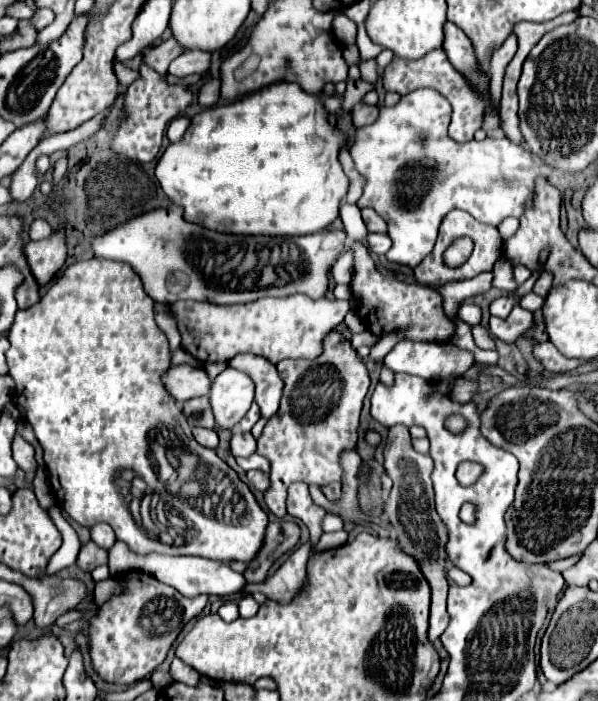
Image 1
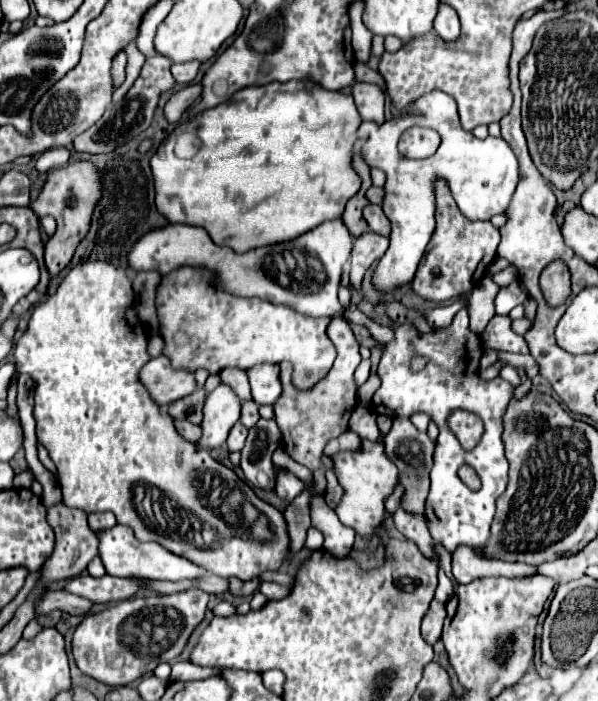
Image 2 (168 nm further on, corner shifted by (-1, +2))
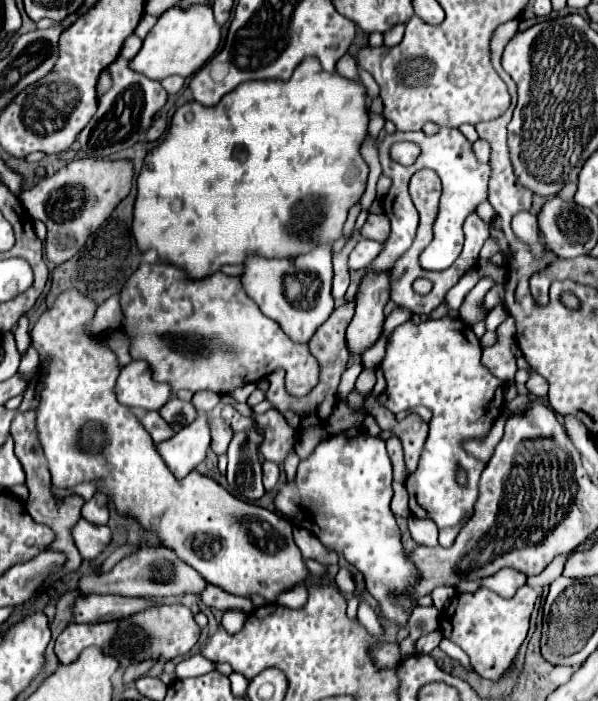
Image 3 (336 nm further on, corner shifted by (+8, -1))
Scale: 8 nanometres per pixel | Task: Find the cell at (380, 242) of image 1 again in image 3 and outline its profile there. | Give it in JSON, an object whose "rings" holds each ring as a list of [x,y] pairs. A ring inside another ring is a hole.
{"rings":[[[361,238],[357,242],[357,246],[353,248],[353,252],[349,254],[349,268],[351,270],[361,270],[361,268],[367,268],[375,258],[377,254],[381,252],[383,244],[379,242],[373,242],[373,240],[367,240],[367,238]]]}

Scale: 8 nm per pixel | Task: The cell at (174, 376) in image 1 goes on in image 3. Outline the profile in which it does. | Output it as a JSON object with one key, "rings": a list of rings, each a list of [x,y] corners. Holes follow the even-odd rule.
{"rings":[[[133,360],[131,364],[123,366],[117,378],[115,394],[125,406],[161,410],[161,406],[171,398],[171,388],[169,384],[155,382],[151,378],[151,366],[145,360]]]}

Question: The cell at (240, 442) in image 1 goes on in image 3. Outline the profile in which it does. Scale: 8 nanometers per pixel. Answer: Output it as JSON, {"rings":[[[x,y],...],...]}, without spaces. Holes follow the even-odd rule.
{"rings":[[[211,418],[211,428],[213,428],[213,442],[211,442],[211,450],[219,456],[227,452],[227,446],[233,438],[233,430],[229,428],[229,424],[225,424],[225,420],[221,418]]]}

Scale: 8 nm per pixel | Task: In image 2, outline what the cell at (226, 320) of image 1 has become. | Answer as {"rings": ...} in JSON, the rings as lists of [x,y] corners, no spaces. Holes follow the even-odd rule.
{"rings":[[[184,265],[182,269],[174,269],[174,273],[162,277],[156,289],[156,313],[160,321],[160,335],[164,339],[162,353],[170,359],[174,369],[186,369],[188,373],[206,369],[210,375],[220,375],[228,367],[248,371],[250,367],[260,363],[290,361],[295,373],[295,388],[298,391],[308,391],[318,381],[322,381],[322,377],[326,377],[336,359],[336,349],[326,335],[326,325],[330,321],[328,317],[312,319],[308,315],[286,309],[284,305],[270,305],[268,301],[256,297],[238,297],[226,293],[214,283],[214,273],[210,273],[208,269],[194,269]]]}

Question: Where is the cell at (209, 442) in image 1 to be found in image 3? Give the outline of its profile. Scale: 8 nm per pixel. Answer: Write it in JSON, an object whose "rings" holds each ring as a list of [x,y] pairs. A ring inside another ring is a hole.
{"rings":[[[147,412],[145,418],[141,420],[141,424],[147,428],[147,432],[151,434],[151,438],[159,444],[163,440],[169,440],[175,432],[173,428],[159,416],[159,412]]]}

